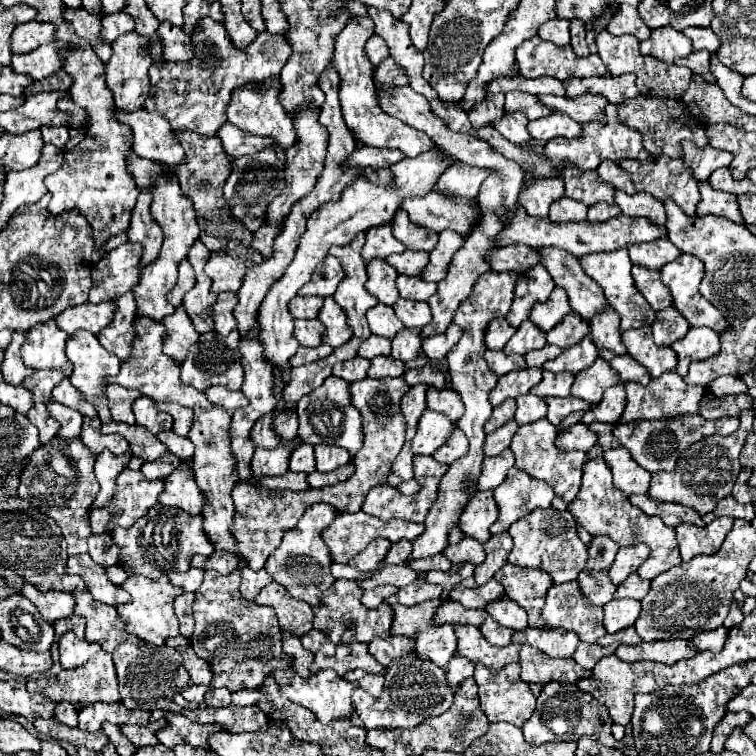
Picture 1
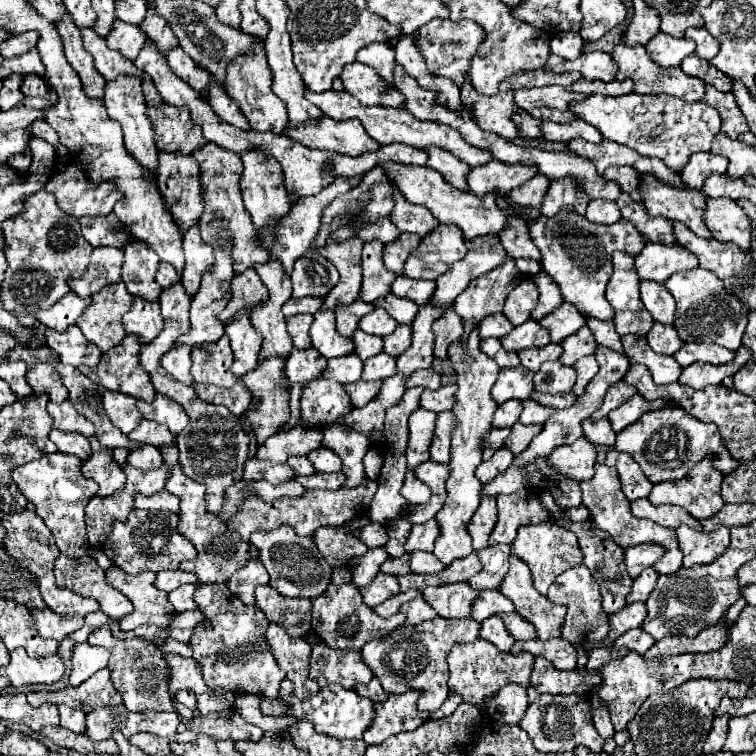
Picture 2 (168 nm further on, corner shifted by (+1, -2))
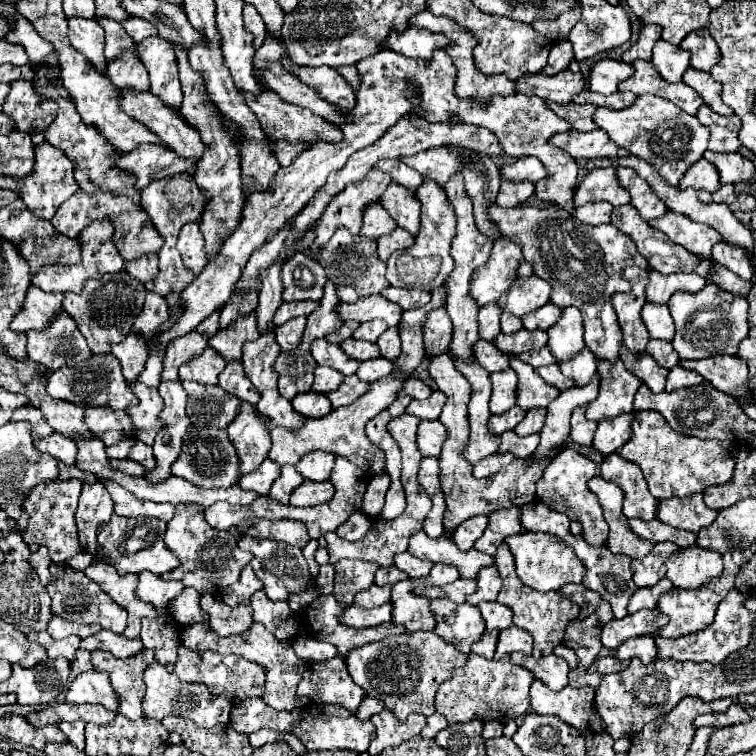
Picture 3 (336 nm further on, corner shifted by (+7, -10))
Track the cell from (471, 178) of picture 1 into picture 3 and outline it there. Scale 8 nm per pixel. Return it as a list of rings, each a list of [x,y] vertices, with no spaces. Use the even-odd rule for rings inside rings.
[[[523,157],[503,165],[499,173],[503,179],[509,179],[513,183],[521,183],[521,181],[537,183],[539,179],[545,177],[545,167],[537,161],[537,157]]]

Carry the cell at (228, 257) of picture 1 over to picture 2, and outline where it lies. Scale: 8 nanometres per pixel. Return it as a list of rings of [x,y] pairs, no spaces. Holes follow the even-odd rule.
[[[247,269],[241,275],[233,277],[231,301],[227,303],[227,309],[219,319],[223,325],[227,325],[239,313],[239,309],[255,309],[265,301],[267,301],[267,287],[261,283],[259,275],[253,269]]]

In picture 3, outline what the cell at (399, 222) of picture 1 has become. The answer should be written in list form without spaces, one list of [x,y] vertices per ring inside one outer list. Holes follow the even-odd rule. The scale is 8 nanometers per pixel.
[[[391,183],[387,187],[387,191],[381,195],[379,203],[395,219],[395,223],[399,227],[409,231],[411,235],[417,235],[421,205],[415,195],[409,195],[409,191],[405,191],[405,187],[397,187],[397,183]]]

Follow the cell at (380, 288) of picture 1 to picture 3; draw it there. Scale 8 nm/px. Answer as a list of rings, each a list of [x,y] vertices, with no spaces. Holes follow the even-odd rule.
[[[339,227],[327,241],[325,251],[321,251],[319,265],[325,267],[327,279],[333,279],[333,283],[337,283],[337,291],[341,293],[341,301],[345,303],[355,303],[361,297],[377,295],[389,287],[389,281],[385,279],[385,265],[377,257],[375,239],[361,239],[359,235],[353,237],[343,227]]]

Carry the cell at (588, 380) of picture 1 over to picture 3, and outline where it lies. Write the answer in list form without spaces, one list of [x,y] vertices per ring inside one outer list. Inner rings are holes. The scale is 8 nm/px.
[[[589,349],[581,351],[575,359],[565,361],[559,367],[561,367],[561,373],[565,373],[567,377],[571,377],[575,381],[577,387],[583,387],[585,383],[589,383],[589,379],[593,379],[597,373],[595,355]]]

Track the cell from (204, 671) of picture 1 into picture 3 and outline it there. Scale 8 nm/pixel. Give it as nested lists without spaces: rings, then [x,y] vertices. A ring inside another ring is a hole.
[[[155,661],[147,667],[143,681],[147,685],[147,691],[143,697],[145,717],[163,719],[165,715],[181,715],[185,719],[191,719],[197,727],[213,727],[217,723],[229,723],[233,705],[227,699],[209,695],[209,689],[203,683],[181,683],[175,673],[167,671],[163,665]]]

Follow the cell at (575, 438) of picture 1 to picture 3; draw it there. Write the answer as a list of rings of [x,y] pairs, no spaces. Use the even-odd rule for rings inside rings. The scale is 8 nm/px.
[[[567,447],[559,455],[555,455],[553,461],[549,463],[549,467],[545,469],[543,479],[537,483],[537,499],[541,503],[545,503],[549,509],[565,513],[571,521],[579,521],[583,525],[583,535],[585,535],[587,543],[605,545],[609,527],[603,521],[603,511],[599,507],[597,497],[587,487],[587,481],[591,477],[595,477],[595,463],[591,459],[587,459],[585,455],[577,453],[575,449]]]

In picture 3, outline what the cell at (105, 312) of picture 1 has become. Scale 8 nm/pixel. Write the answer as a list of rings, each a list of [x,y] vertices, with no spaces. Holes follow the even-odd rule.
[[[37,287],[27,291],[21,313],[13,319],[13,331],[45,331],[53,323],[53,319],[63,311],[63,293],[45,293]]]

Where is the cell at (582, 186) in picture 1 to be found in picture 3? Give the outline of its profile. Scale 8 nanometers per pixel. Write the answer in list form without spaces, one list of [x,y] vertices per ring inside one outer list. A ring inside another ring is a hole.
[[[615,167],[593,169],[589,175],[585,175],[581,185],[577,187],[575,195],[577,205],[597,203],[597,201],[607,201],[615,207],[629,203],[629,193],[617,183]]]

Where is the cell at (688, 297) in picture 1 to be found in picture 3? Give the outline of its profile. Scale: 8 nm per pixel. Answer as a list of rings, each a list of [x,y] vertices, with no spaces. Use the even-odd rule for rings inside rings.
[[[707,283],[699,293],[675,291],[669,299],[669,311],[675,321],[673,349],[681,359],[701,359],[709,355],[737,355],[741,339],[747,337],[747,299],[733,295],[715,283]]]

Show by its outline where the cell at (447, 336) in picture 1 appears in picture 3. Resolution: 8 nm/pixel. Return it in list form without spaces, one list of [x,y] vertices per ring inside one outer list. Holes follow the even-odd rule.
[[[441,307],[439,311],[429,313],[429,323],[425,323],[425,353],[431,355],[441,355],[443,351],[449,349],[451,343],[451,329],[453,323],[447,315],[447,311]]]

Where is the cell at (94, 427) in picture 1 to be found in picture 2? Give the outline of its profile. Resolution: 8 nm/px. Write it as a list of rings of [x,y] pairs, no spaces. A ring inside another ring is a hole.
[[[91,437],[91,447],[93,447],[93,453],[81,465],[81,471],[87,479],[93,479],[99,485],[99,491],[95,493],[95,497],[107,497],[123,489],[125,475],[123,475],[123,469],[115,463],[111,451],[101,447],[101,443],[95,437]]]

